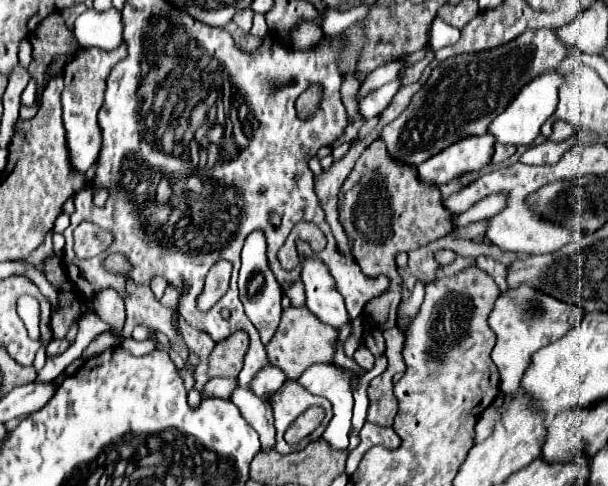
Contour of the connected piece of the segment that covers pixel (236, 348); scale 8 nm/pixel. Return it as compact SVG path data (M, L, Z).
M237 331L225 341L219 341L209 357L211 377L231 377L235 379L243 367L243 355L247 351L249 337L245 331Z

